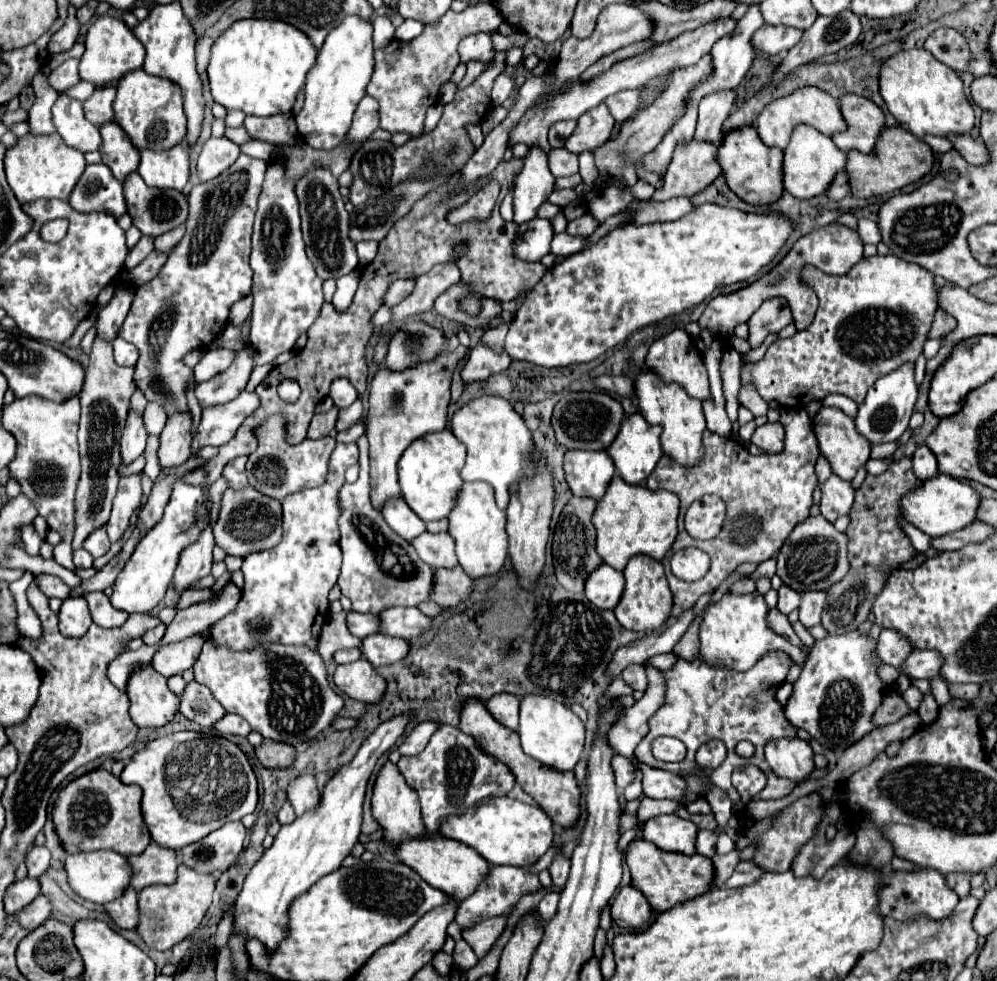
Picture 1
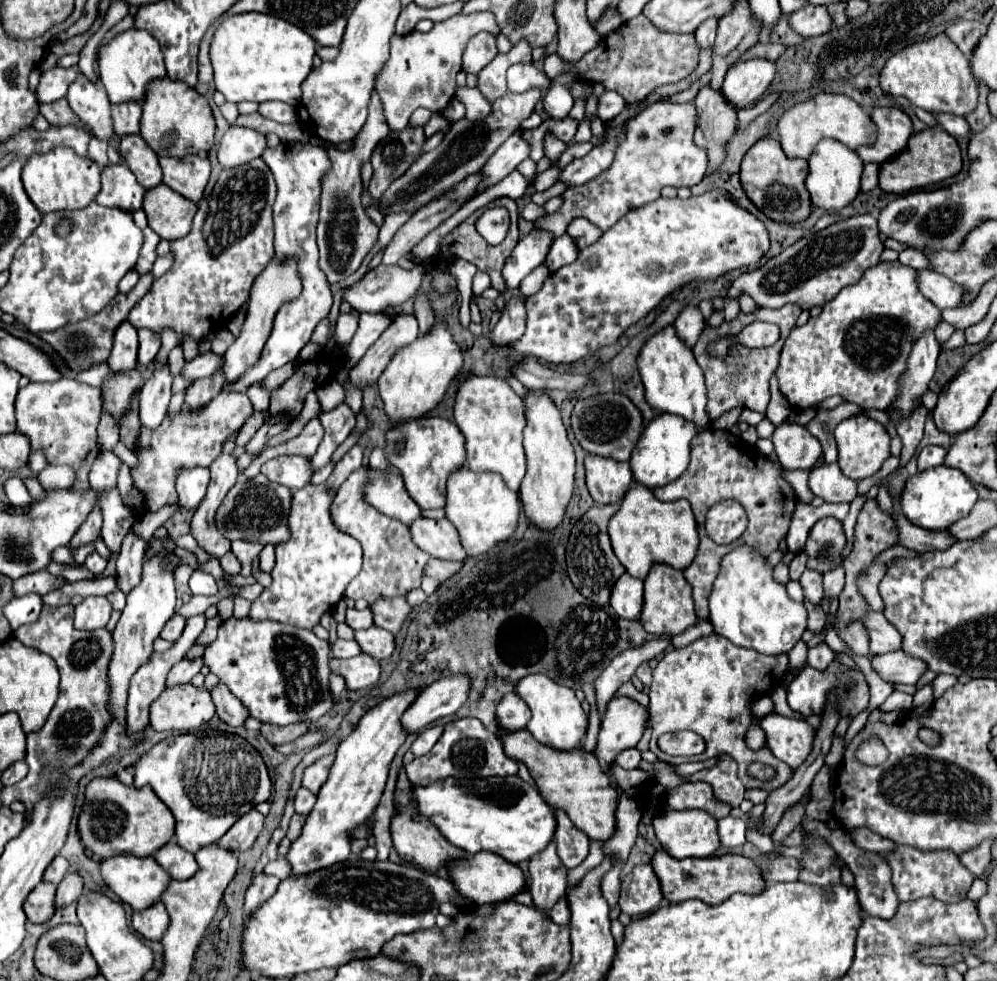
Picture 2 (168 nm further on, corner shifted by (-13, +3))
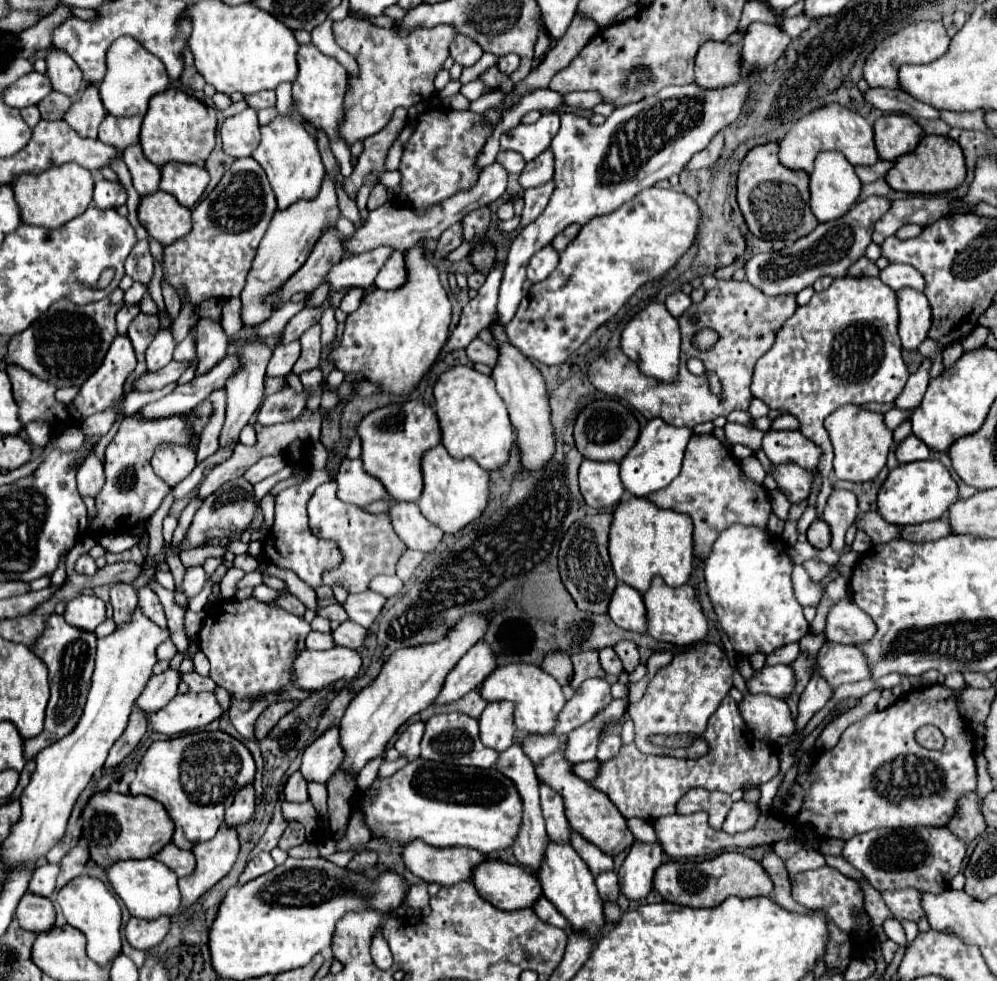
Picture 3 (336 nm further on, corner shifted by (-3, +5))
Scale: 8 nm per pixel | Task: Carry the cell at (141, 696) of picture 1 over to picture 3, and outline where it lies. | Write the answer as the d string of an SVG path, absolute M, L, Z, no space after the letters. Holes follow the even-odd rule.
M185 693L175 695L161 711L151 715L153 731L177 735L207 727L223 715L215 693Z

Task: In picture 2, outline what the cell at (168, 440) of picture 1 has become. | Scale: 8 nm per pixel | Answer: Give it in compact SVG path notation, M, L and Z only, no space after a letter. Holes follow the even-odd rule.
M217 371L209 379L195 381L185 391L185 409L187 411L199 411L203 405L207 405L207 401L211 401L211 397L219 395L223 385L225 385L225 377L223 377L221 371Z

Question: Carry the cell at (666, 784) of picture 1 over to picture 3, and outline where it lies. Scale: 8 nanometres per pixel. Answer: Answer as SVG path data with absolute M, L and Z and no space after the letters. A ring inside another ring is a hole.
M693 789L677 803L677 813L691 815L697 811L705 811L709 813L709 825L719 831L731 809L731 803L731 795L725 795L721 791Z

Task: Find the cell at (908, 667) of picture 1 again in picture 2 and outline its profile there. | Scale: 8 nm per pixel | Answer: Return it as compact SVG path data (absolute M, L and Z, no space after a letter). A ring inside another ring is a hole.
M893 651L893 653L885 653L885 655L877 655L871 659L875 671L885 679L885 681L893 681L893 683L907 683L907 685L915 685L921 675L927 671L927 663L919 661L907 653L901 651Z

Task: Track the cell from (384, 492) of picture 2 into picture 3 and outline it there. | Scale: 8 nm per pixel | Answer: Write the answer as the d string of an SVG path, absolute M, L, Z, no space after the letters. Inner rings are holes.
M343 459L337 471L337 495L345 503L365 507L367 503L381 501L387 497L385 487L371 475L363 471L361 459Z

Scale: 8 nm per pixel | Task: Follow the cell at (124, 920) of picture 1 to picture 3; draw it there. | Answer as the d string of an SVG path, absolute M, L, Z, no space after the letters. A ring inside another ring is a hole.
M131 917L125 927L125 937L131 947L147 951L161 943L161 939L169 933L169 927L171 927L169 917L159 917L155 921Z

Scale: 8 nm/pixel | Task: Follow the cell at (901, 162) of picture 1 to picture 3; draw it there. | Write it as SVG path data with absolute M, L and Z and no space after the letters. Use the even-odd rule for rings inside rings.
M925 135L915 151L905 153L895 161L895 167L887 173L887 183L893 189L905 191L905 193L939 195L961 187L965 183L965 177L967 177L967 167L965 167L965 157L959 143L953 141L951 137Z

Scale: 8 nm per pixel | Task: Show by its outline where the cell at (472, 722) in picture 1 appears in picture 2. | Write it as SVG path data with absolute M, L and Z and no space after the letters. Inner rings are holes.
M519 729L515 733L501 731L501 741L507 757L521 761L527 765L531 777L537 783L541 797L553 807L563 809L573 825L581 829L589 839L607 841L615 831L615 809L617 809L617 791L611 787L611 781L601 771L599 761L593 753L587 751L553 751L551 747L539 745L535 737L527 729Z

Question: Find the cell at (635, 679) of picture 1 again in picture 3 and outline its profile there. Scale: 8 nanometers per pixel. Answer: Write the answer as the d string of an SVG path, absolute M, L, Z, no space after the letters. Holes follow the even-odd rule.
M619 641L613 649L619 655L619 659L623 661L623 667L625 667L627 673L631 673L639 665L639 651L637 651L635 643L631 643L631 641Z

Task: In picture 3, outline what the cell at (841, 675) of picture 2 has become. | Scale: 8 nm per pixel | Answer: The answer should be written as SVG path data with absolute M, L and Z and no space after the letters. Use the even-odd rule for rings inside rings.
M765 665L747 681L749 693L769 693L781 699L793 691L793 685L795 679L789 665Z

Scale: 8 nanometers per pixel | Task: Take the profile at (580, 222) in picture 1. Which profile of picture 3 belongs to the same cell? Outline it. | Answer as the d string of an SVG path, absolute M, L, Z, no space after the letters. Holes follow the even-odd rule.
M573 223L573 225L569 225L569 227L565 227L565 231L561 231L553 241L551 241L551 245L553 245L553 249L555 251L563 251L573 239L575 239L575 235L579 233L579 229L581 229L581 225L577 225L577 223Z

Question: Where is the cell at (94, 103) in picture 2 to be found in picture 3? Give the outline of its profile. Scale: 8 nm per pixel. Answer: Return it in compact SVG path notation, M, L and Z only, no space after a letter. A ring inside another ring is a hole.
M53 47L49 49L45 61L47 61L47 77L53 89L69 97L75 97L83 83L83 73L77 67L77 63L69 55L65 55L65 51Z

